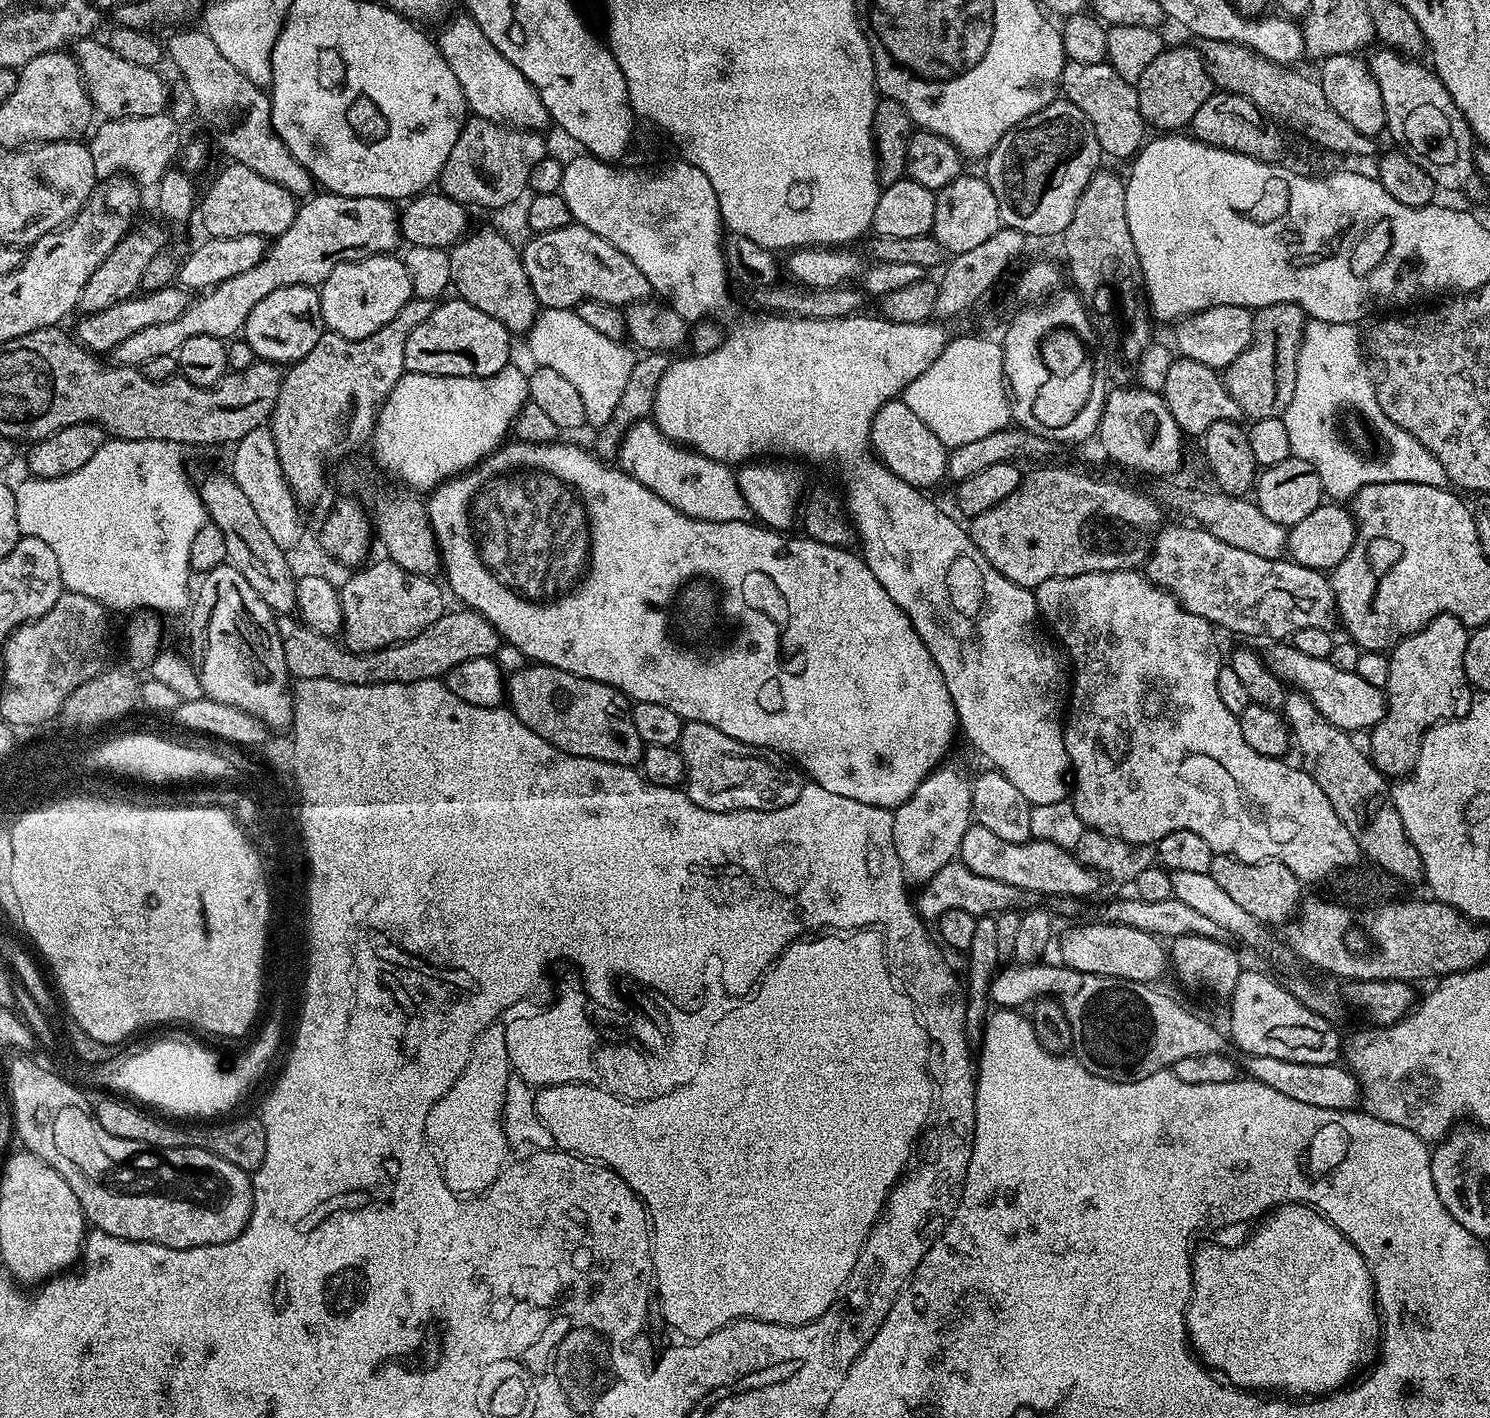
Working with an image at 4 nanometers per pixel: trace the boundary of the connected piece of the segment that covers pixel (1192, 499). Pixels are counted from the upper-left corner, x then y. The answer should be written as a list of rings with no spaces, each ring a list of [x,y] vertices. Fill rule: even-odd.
[[[1168,484],[1164,488],[1163,503],[1169,504],[1172,508],[1177,508],[1184,516],[1189,516],[1193,525],[1205,528],[1214,538],[1226,542],[1226,546],[1238,546],[1238,550],[1246,550],[1249,554],[1258,554],[1258,558],[1270,558],[1279,560],[1285,555],[1288,547],[1288,528],[1278,522],[1270,522],[1266,514],[1262,514],[1260,507],[1251,499],[1243,496],[1228,496],[1219,490],[1207,492],[1204,488],[1175,488],[1174,485]]]

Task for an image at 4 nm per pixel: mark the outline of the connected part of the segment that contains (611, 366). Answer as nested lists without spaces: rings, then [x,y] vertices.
[[[553,308],[543,309],[537,315],[536,321],[526,333],[526,339],[528,352],[536,359],[535,363],[539,367],[555,370],[569,382],[574,382],[578,395],[586,406],[588,424],[607,424],[622,398],[622,390],[626,390],[630,370],[634,370],[636,365],[634,356],[627,352],[629,345],[624,342],[609,342],[606,334],[599,335],[598,330],[585,328],[584,323],[576,319],[575,311]]]

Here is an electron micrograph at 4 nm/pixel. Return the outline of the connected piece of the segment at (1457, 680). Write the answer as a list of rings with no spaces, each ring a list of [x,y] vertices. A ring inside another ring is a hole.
[[[1448,612],[1436,616],[1422,630],[1411,632],[1391,649],[1390,678],[1386,689],[1388,711],[1370,730],[1371,759],[1388,778],[1403,778],[1416,765],[1416,755],[1424,733],[1434,724],[1454,720],[1468,713],[1474,689],[1468,683],[1464,659],[1470,630]],[[1372,747],[1372,752],[1371,748]]]

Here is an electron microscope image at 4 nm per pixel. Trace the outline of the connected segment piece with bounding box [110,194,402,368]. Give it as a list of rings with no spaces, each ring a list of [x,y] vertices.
[[[313,195],[297,207],[294,222],[290,222],[290,227],[267,245],[262,259],[254,266],[250,266],[250,270],[242,274],[234,274],[234,278],[226,278],[221,284],[215,284],[203,294],[197,295],[200,297],[197,300],[195,297],[189,303],[188,309],[178,314],[178,318],[174,318],[174,322],[142,326],[142,330],[118,342],[118,346],[114,346],[110,353],[111,363],[121,364],[127,368],[140,368],[146,362],[150,362],[150,358],[176,356],[182,342],[187,342],[190,338],[198,338],[198,334],[210,334],[210,338],[218,338],[225,342],[231,341],[243,329],[250,310],[254,310],[254,306],[258,306],[258,302],[262,302],[266,294],[274,294],[274,290],[282,290],[286,286],[299,284],[319,286],[326,278],[330,278],[330,270],[334,270],[334,266],[371,256],[392,254],[397,251],[396,247],[402,244],[398,208],[393,201],[383,200],[377,196],[320,195],[324,196]]]

